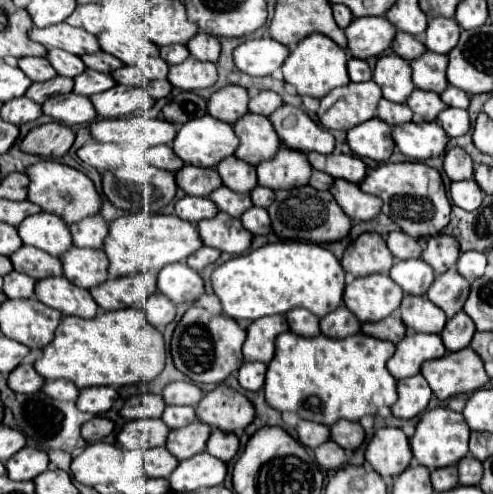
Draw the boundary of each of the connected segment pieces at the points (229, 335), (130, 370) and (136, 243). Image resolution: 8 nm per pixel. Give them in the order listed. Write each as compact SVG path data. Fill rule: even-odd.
M192 306L182 316L180 324L172 336L172 358L176 368L186 374L192 382L214 382L220 384L226 380L234 370L238 370L244 362L242 358L242 344L246 340L246 330L238 326L236 320L228 316L214 316L204 308Z
M122 308L100 312L90 320L64 316L56 328L54 340L42 350L42 358L34 368L46 380L72 380L78 388L88 386L126 386L152 382L166 362L166 346L162 334L148 322L140 308Z
M136 212L136 214L126 214L114 222L110 222L110 232L104 240L104 252L110 260L110 268L108 274L110 278L118 278L118 276L128 276L128 274L156 274L156 287L158 290L158 274L162 266L186 260L192 252L196 252L202 246L200 234L196 230L196 226L192 222L180 220L178 216L166 216L166 214L150 214L150 212Z

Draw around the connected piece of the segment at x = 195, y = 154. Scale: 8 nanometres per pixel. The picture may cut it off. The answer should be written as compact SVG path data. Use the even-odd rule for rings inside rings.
M206 114L188 120L188 124L178 130L172 148L184 164L214 168L220 160L234 154L238 148L238 136L230 124Z

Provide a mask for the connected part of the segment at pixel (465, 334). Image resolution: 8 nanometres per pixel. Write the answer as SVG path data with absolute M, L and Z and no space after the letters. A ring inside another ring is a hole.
M458 312L454 318L450 318L446 322L440 336L442 336L446 350L462 350L470 344L474 332L476 332L476 328L474 328L472 320L464 312Z

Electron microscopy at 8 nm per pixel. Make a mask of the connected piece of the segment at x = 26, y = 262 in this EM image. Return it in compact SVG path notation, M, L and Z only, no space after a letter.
M22 246L18 252L10 256L10 260L16 272L28 274L36 280L48 276L62 276L62 262L34 246Z

